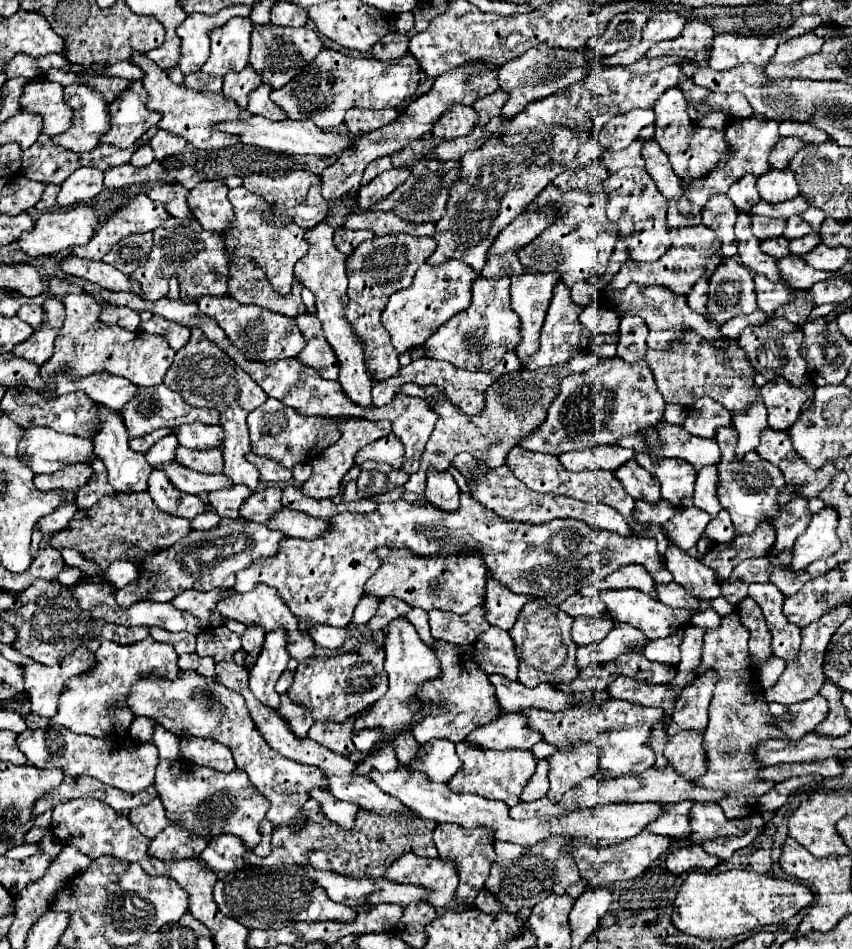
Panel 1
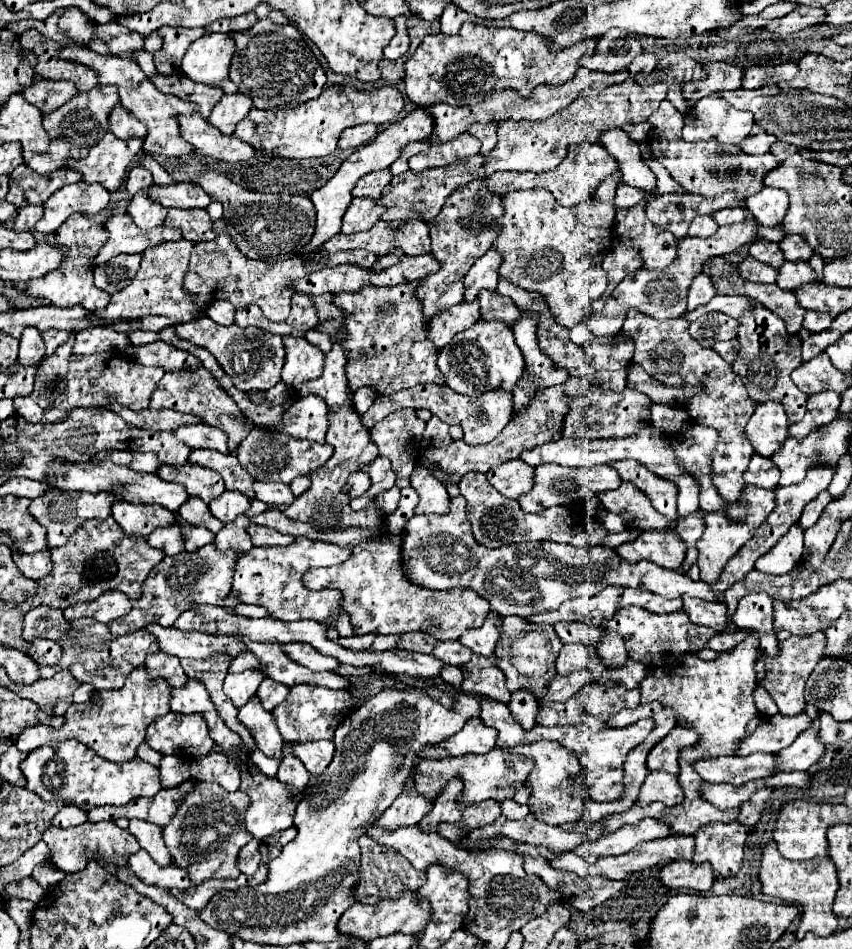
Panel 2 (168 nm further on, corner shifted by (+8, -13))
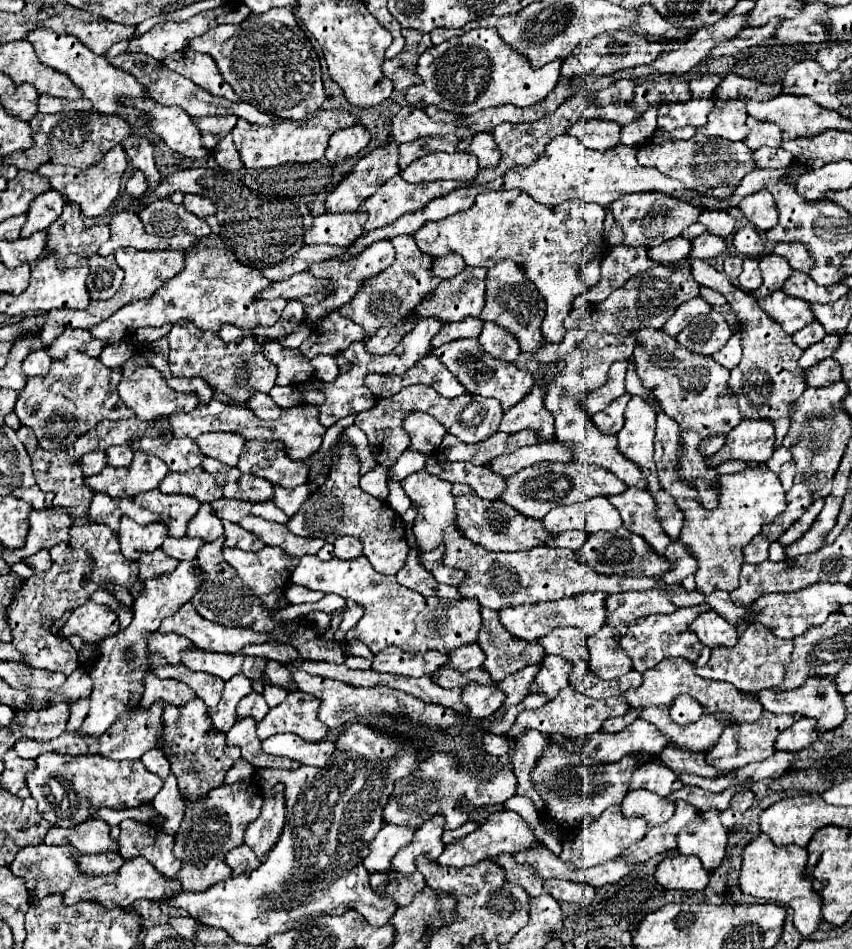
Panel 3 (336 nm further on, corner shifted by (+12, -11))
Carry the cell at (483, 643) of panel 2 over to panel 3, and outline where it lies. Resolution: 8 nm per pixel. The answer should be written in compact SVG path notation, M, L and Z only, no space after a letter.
M475 641L473 645L471 645L471 643L465 643L465 645L457 647L457 649L453 649L453 651L451 651L451 659L449 659L449 663L445 663L445 665L453 667L453 669L469 671L469 669L481 667L483 661L485 661L485 653L483 653L481 645Z

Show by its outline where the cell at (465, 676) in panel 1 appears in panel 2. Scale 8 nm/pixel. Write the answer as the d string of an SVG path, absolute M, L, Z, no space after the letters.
M471 717L459 733L439 743L437 747L427 747L421 753L421 757L445 759L445 757L467 755L467 753L485 753L495 747L495 739L497 739L497 731L483 725L477 717Z

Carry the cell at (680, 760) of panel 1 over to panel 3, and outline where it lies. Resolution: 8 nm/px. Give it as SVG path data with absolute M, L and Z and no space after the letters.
M637 789L629 791L621 803L621 811L625 817L645 817L649 821L649 827L665 823L675 813L675 803L671 803L667 797L659 797L653 791Z

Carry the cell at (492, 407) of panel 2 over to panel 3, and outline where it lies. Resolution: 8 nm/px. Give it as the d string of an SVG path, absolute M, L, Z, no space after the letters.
M409 385L409 387L401 389L399 393L395 393L393 397L377 399L369 411L359 413L355 419L355 425L367 435L377 463L383 463L389 467L389 461L397 461L397 457L410 446L407 431L401 429L401 419L405 417L407 411L413 411L413 409L419 409L419 411L425 411L425 413L437 417L437 421L449 433L453 433L455 437L459 437L465 443L479 443L479 441L485 441L487 437L491 437L493 433L497 433L501 417L503 417L503 409L497 399L473 397L469 393L465 393L461 397L447 399L447 397L441 397L429 385Z

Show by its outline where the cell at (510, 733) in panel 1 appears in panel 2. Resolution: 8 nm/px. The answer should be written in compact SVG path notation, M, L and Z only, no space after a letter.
M495 747L485 755L461 755L461 757L449 757L449 759L421 759L421 763L417 765L415 771L415 789L419 791L419 795L427 797L429 801L435 801L439 797L439 793L445 789L445 785L453 779L459 777L463 783L463 791L461 791L461 803L479 803L485 799L495 799L495 801L505 801L505 799L513 799L515 793L525 785L527 775L531 771L533 763L527 757L521 755L509 755L503 749Z

